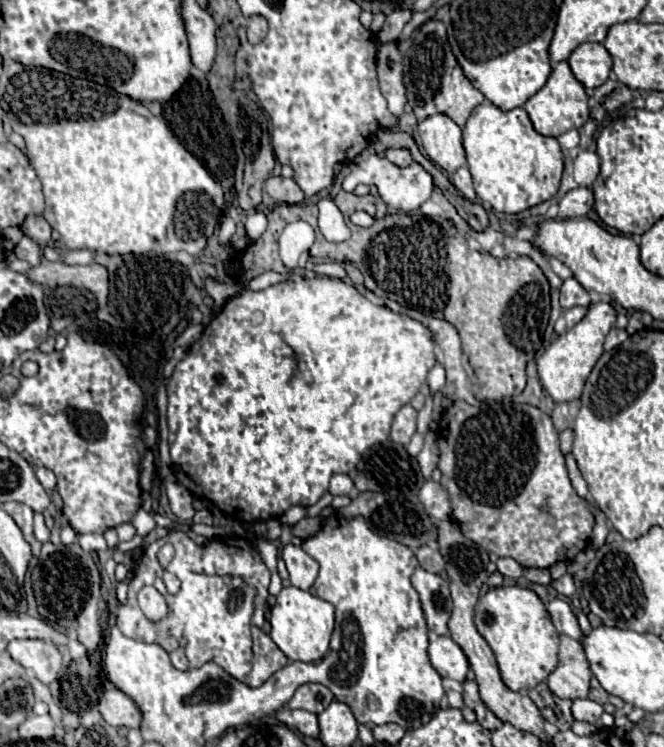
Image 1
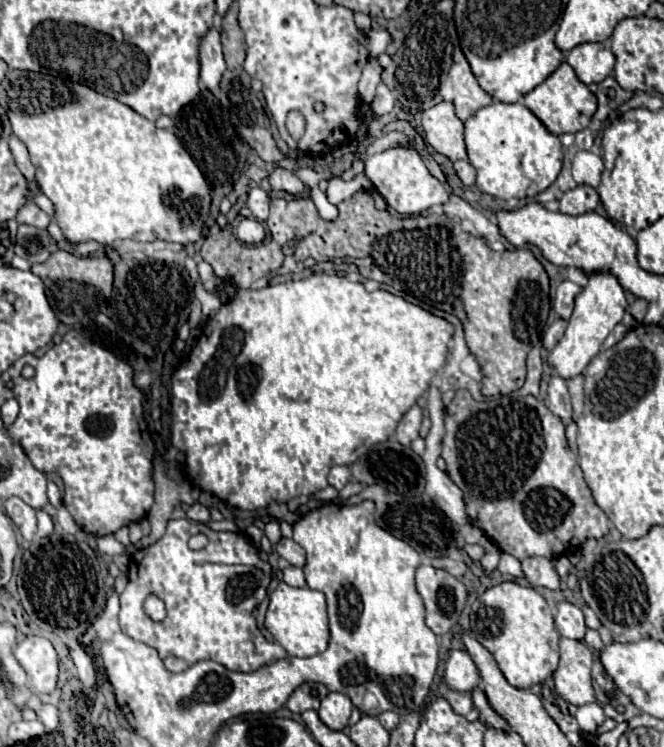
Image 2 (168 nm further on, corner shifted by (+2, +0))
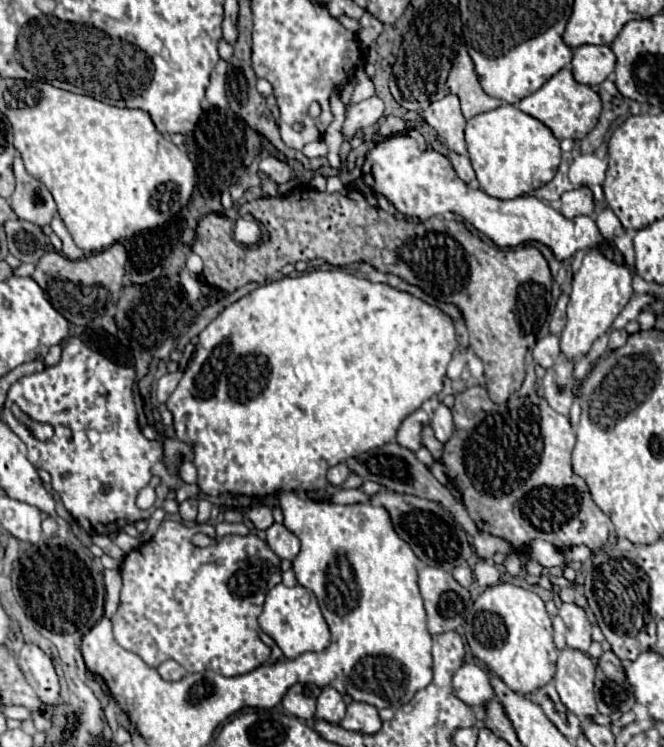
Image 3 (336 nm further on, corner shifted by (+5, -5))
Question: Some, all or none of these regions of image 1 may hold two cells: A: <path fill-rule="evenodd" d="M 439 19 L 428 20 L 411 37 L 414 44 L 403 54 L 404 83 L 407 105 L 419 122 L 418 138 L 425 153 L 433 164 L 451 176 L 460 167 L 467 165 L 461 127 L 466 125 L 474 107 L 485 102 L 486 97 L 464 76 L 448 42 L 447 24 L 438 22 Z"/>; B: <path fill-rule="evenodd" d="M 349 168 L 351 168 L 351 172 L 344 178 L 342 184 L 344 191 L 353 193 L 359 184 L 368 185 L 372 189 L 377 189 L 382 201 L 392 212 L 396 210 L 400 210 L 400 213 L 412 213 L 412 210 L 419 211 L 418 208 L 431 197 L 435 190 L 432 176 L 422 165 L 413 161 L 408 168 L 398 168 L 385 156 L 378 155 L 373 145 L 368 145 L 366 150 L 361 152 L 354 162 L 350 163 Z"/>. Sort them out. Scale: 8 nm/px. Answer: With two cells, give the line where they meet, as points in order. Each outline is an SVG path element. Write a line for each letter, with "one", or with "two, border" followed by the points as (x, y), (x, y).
A: two, border (418, 121), (434, 113), (444, 113), (460, 127)
B: one

